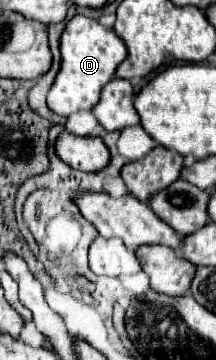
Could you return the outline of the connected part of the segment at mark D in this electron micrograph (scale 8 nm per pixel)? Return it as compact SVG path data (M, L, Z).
M74 16L66 24L60 50L62 66L54 86L48 92L48 108L58 116L68 118L72 112L92 110L100 102L102 88L116 76L116 68L122 64L128 50L124 40L120 40L114 30L104 28L98 20L86 16Z

